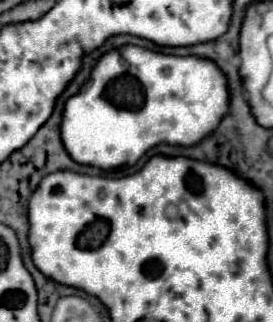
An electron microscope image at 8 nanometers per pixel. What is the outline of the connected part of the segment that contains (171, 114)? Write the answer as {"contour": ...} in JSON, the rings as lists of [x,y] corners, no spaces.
{"contour":[[[127,44],[119,50],[105,52],[93,66],[83,88],[75,96],[67,98],[59,132],[65,150],[75,162],[111,170],[119,166],[133,166],[149,148],[157,146],[159,142],[177,146],[197,144],[219,126],[227,112],[227,104],[227,80],[211,60],[199,56],[171,56]]]}

